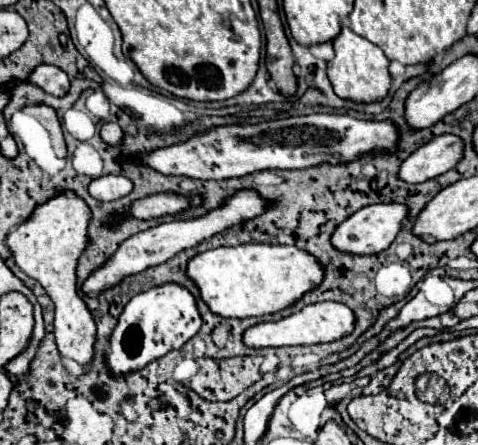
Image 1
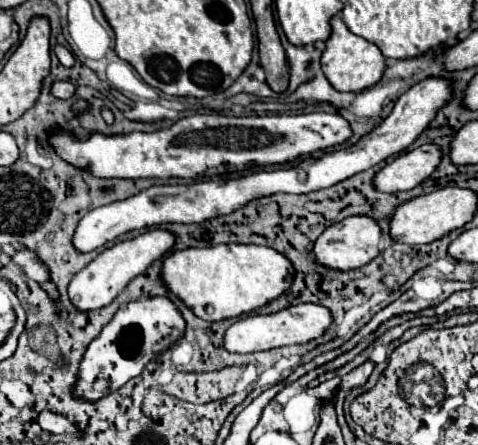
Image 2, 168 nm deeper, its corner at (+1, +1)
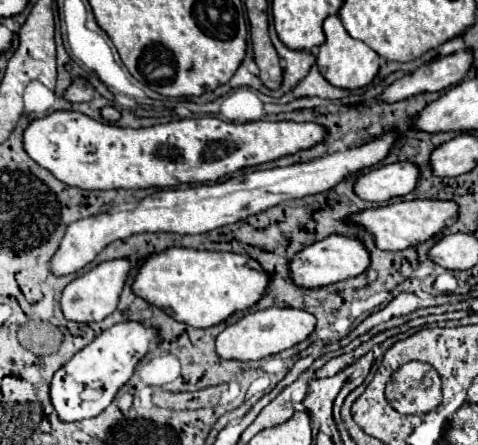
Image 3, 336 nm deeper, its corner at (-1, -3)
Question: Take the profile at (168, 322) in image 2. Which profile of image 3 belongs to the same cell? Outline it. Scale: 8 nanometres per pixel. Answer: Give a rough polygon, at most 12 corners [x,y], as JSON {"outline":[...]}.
{"outline":[[120,322],[50,382],[62,422],[94,418],[158,338]]}

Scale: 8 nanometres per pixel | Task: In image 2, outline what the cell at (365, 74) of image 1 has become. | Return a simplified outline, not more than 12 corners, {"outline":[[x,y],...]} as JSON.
{"outline":[[334,16],[322,72],[340,92],[380,82],[386,58]]}

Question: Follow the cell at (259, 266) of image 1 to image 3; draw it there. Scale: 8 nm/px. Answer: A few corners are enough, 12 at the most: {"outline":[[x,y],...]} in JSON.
{"outline":[[168,248],[140,260],[132,292],[192,328],[254,306],[262,266]]}

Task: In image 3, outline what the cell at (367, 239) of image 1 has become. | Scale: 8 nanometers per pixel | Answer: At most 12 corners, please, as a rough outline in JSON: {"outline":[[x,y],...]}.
{"outline":[[336,234],[306,246],[288,264],[304,290],[358,276],[370,256]]}

